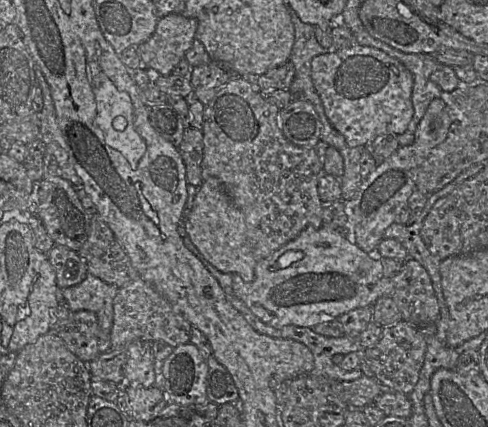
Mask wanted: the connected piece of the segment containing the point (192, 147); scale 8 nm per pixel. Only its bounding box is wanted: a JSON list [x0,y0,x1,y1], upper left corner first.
[178,127,204,187]

